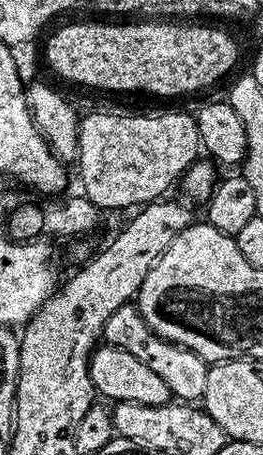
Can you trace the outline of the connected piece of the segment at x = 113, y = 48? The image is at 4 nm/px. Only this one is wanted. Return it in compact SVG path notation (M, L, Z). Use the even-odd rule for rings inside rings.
M79 21L69 23L57 31L53 32L45 45L45 59L48 65L63 79L103 91L115 91L117 93L149 93L159 97L177 97L187 93L193 93L203 89L219 79L223 78L237 63L239 57L239 47L236 41L225 31L207 27L205 25L189 25L193 23L179 23L175 21L143 21L147 23L127 23L131 21L121 21L117 23L97 23L95 21Z

